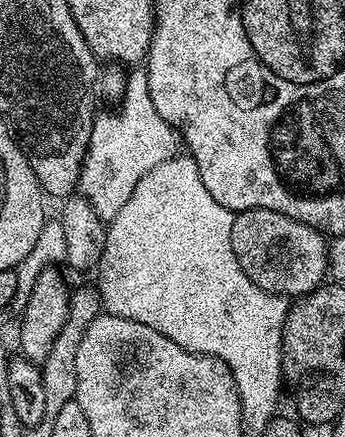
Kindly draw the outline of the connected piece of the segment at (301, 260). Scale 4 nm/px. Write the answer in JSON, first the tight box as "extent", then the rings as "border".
{"extent":[232,209,329,299],"border":[[[247,209],[235,214],[232,218],[232,246],[242,271],[246,271],[246,275],[254,283],[258,283],[262,291],[270,291],[289,299],[299,299],[325,284],[329,246],[325,234],[306,223],[298,223],[298,219],[290,219],[290,215],[282,215],[269,209]]]}

